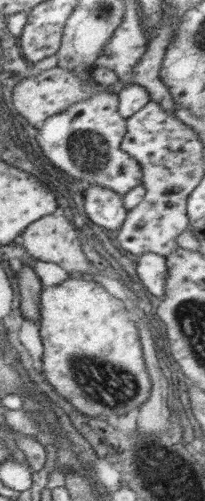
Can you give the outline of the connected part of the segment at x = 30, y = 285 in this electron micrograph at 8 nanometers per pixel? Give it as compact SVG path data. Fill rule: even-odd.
M23 265L16 274L21 293L20 310L27 319L40 321L40 300L43 292L42 282L37 273L28 265Z

